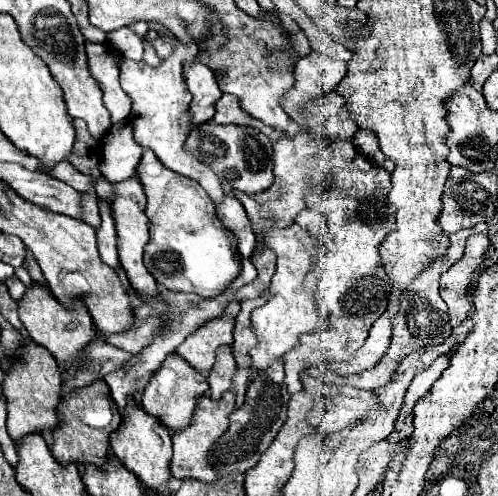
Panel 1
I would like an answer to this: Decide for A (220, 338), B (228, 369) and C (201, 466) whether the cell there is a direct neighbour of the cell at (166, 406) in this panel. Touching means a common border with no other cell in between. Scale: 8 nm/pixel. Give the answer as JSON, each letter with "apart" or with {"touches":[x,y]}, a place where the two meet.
{"A":{"touches":[191,364]},"B":{"touches":[209,385]},"C":{"touches":[191,413]}}

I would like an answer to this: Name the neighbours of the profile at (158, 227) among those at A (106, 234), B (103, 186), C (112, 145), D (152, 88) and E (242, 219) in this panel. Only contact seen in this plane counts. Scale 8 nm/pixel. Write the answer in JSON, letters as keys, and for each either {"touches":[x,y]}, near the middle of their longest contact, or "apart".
{"A":"apart","B":"apart","C":{"touches":[139,161]},"D":{"touches":[181,174]},"E":{"touches":[227,230]}}

